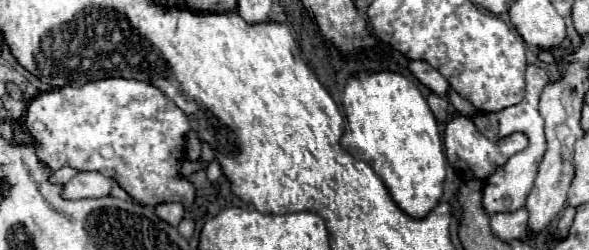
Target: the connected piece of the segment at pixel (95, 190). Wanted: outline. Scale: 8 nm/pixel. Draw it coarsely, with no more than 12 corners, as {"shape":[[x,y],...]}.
{"shape":[[79,172],[65,186],[65,200],[109,196],[113,182],[99,172]]}

